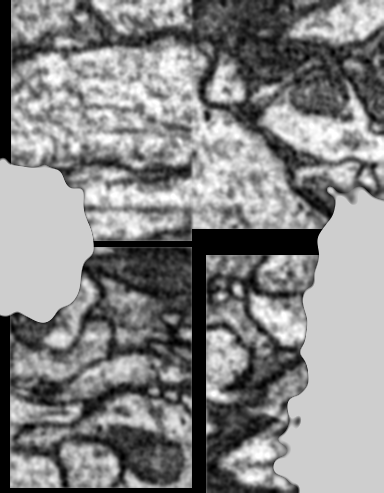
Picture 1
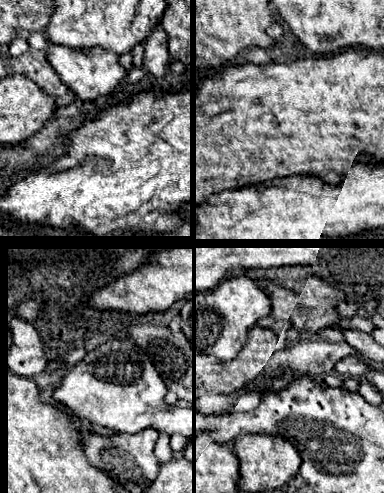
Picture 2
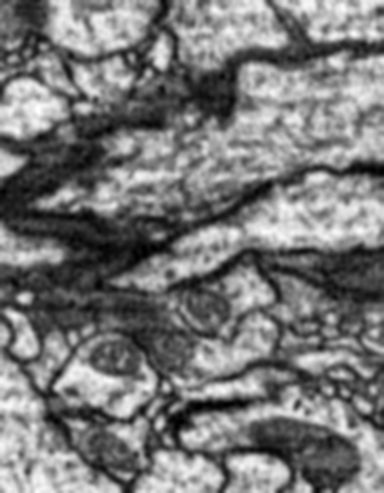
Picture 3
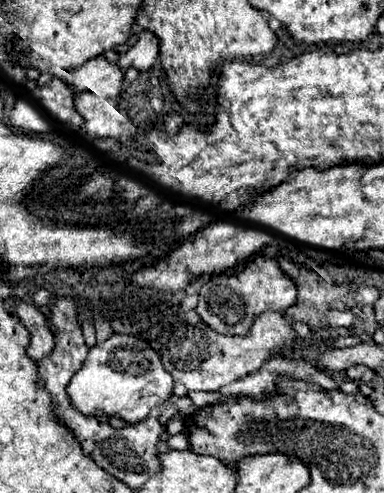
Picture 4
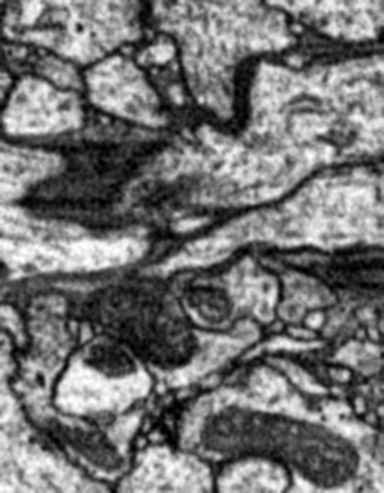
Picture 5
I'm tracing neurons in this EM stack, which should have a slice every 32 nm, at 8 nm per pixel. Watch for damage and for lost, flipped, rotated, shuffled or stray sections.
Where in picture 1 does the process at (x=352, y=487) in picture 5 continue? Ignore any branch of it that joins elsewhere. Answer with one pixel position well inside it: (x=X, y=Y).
(x=183, y=480)

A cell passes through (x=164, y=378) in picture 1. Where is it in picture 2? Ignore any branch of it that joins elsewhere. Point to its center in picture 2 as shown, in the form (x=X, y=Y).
(x=352, y=368)

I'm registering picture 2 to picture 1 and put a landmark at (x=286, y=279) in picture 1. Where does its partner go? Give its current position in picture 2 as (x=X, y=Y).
(x=85, y=29)

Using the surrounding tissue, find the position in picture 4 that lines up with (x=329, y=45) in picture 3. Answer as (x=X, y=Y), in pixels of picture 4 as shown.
(x=313, y=44)

